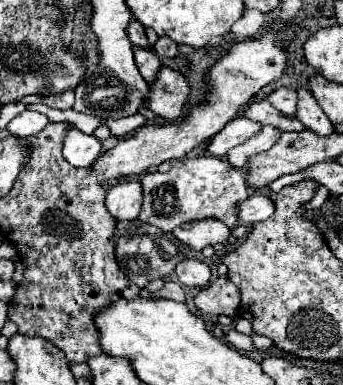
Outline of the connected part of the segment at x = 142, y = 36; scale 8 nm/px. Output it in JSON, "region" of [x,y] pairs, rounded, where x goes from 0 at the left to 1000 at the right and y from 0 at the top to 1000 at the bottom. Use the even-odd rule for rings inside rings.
{"region":[[[385,55],[385,60],[373,65],[373,96],[379,96],[379,106],[385,106],[397,122],[414,122],[414,127],[443,127],[443,122],[437,122],[437,112],[431,112],[431,101],[426,101],[426,86],[420,86],[414,60]]]}

